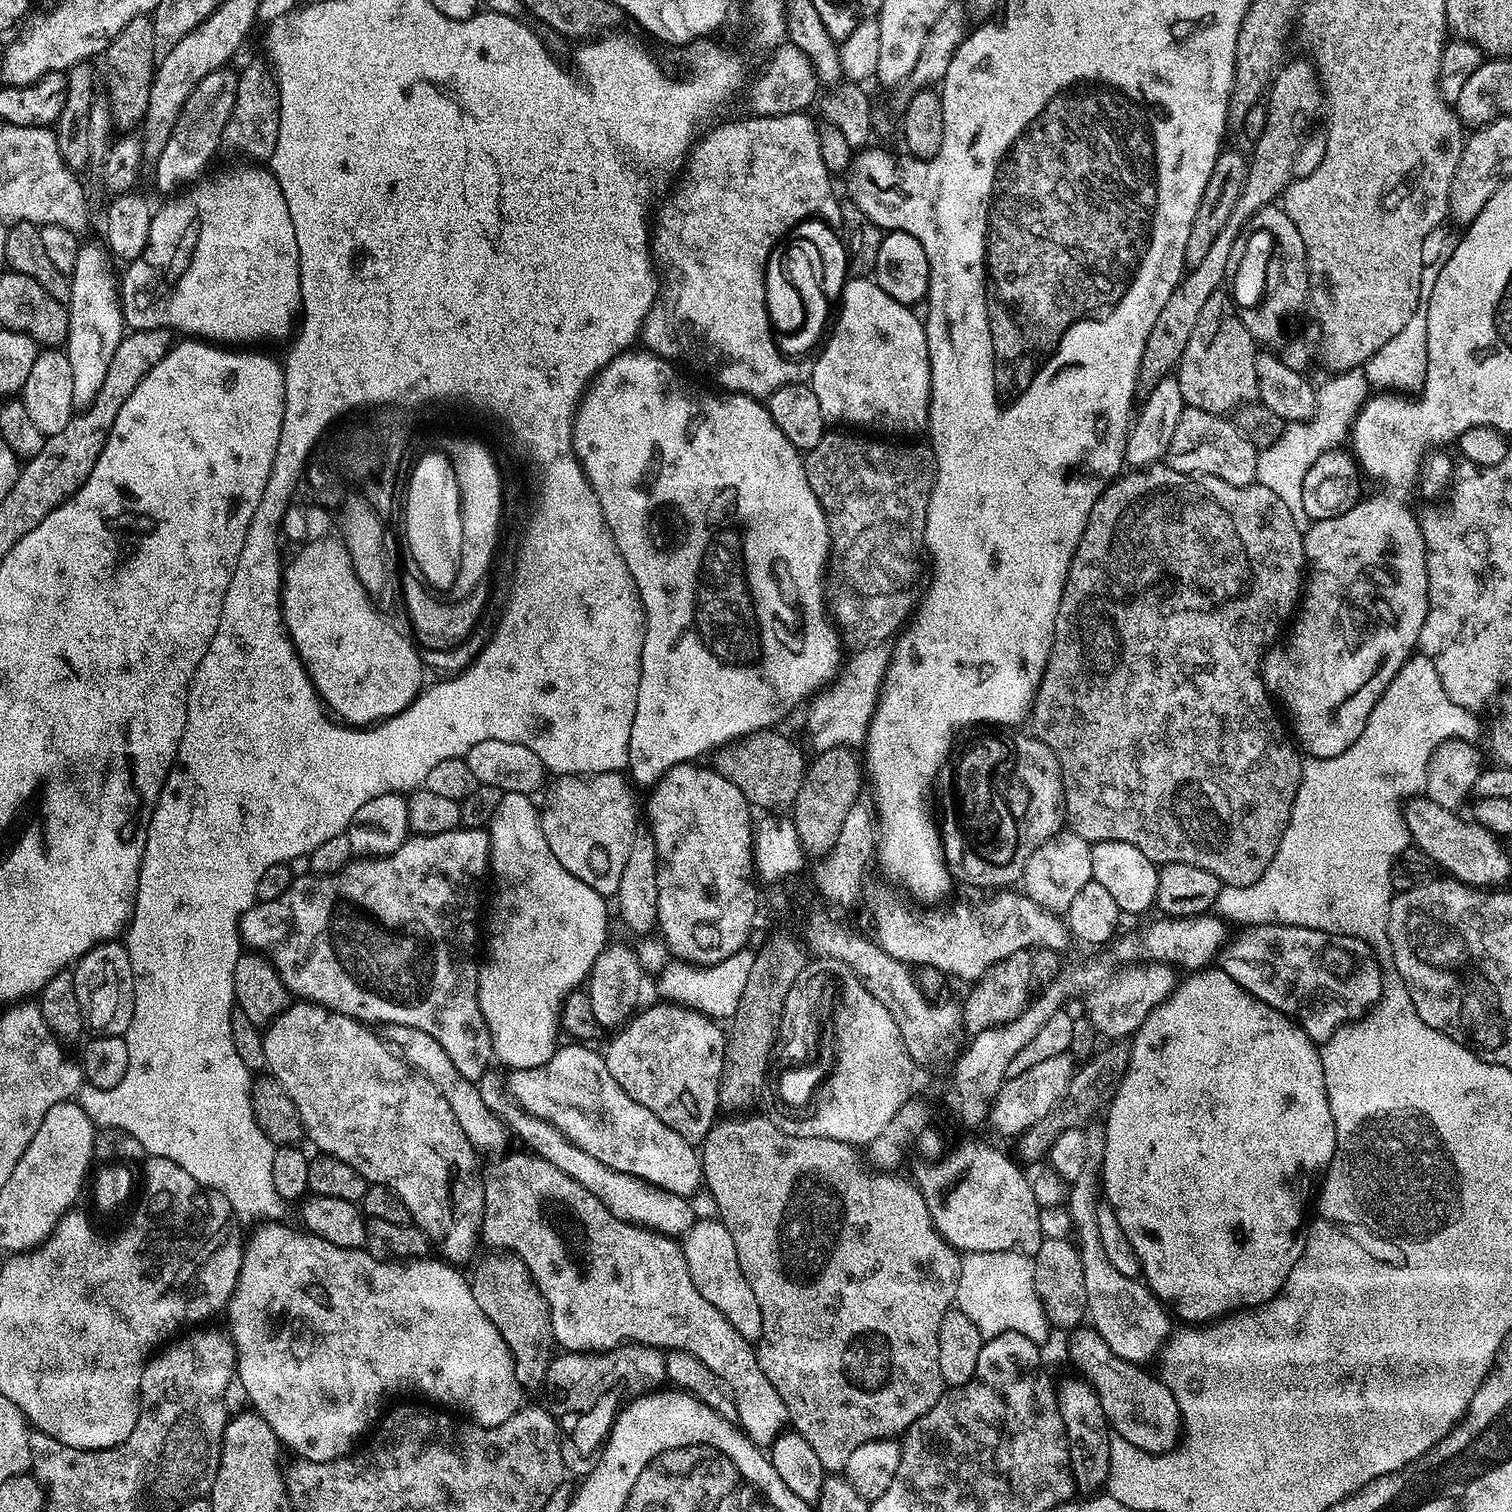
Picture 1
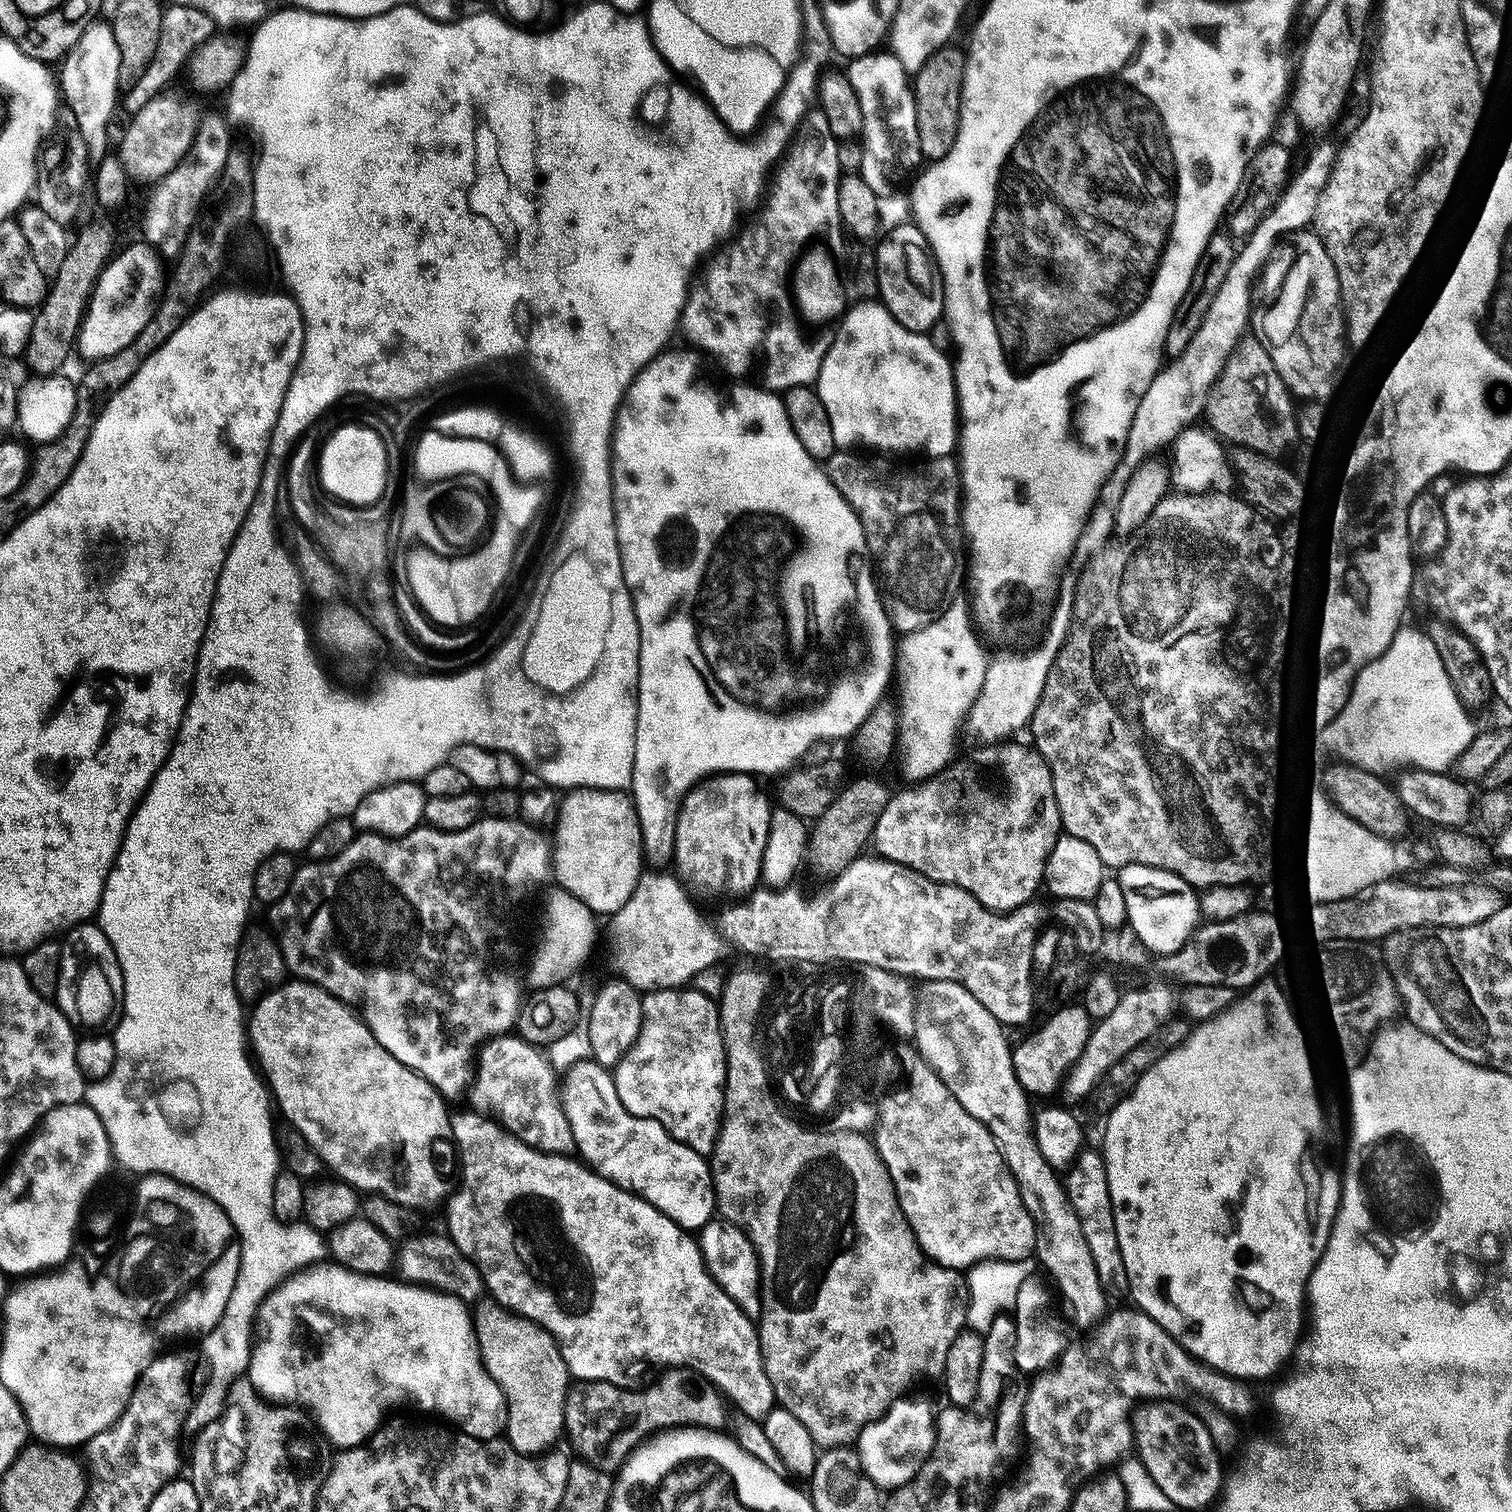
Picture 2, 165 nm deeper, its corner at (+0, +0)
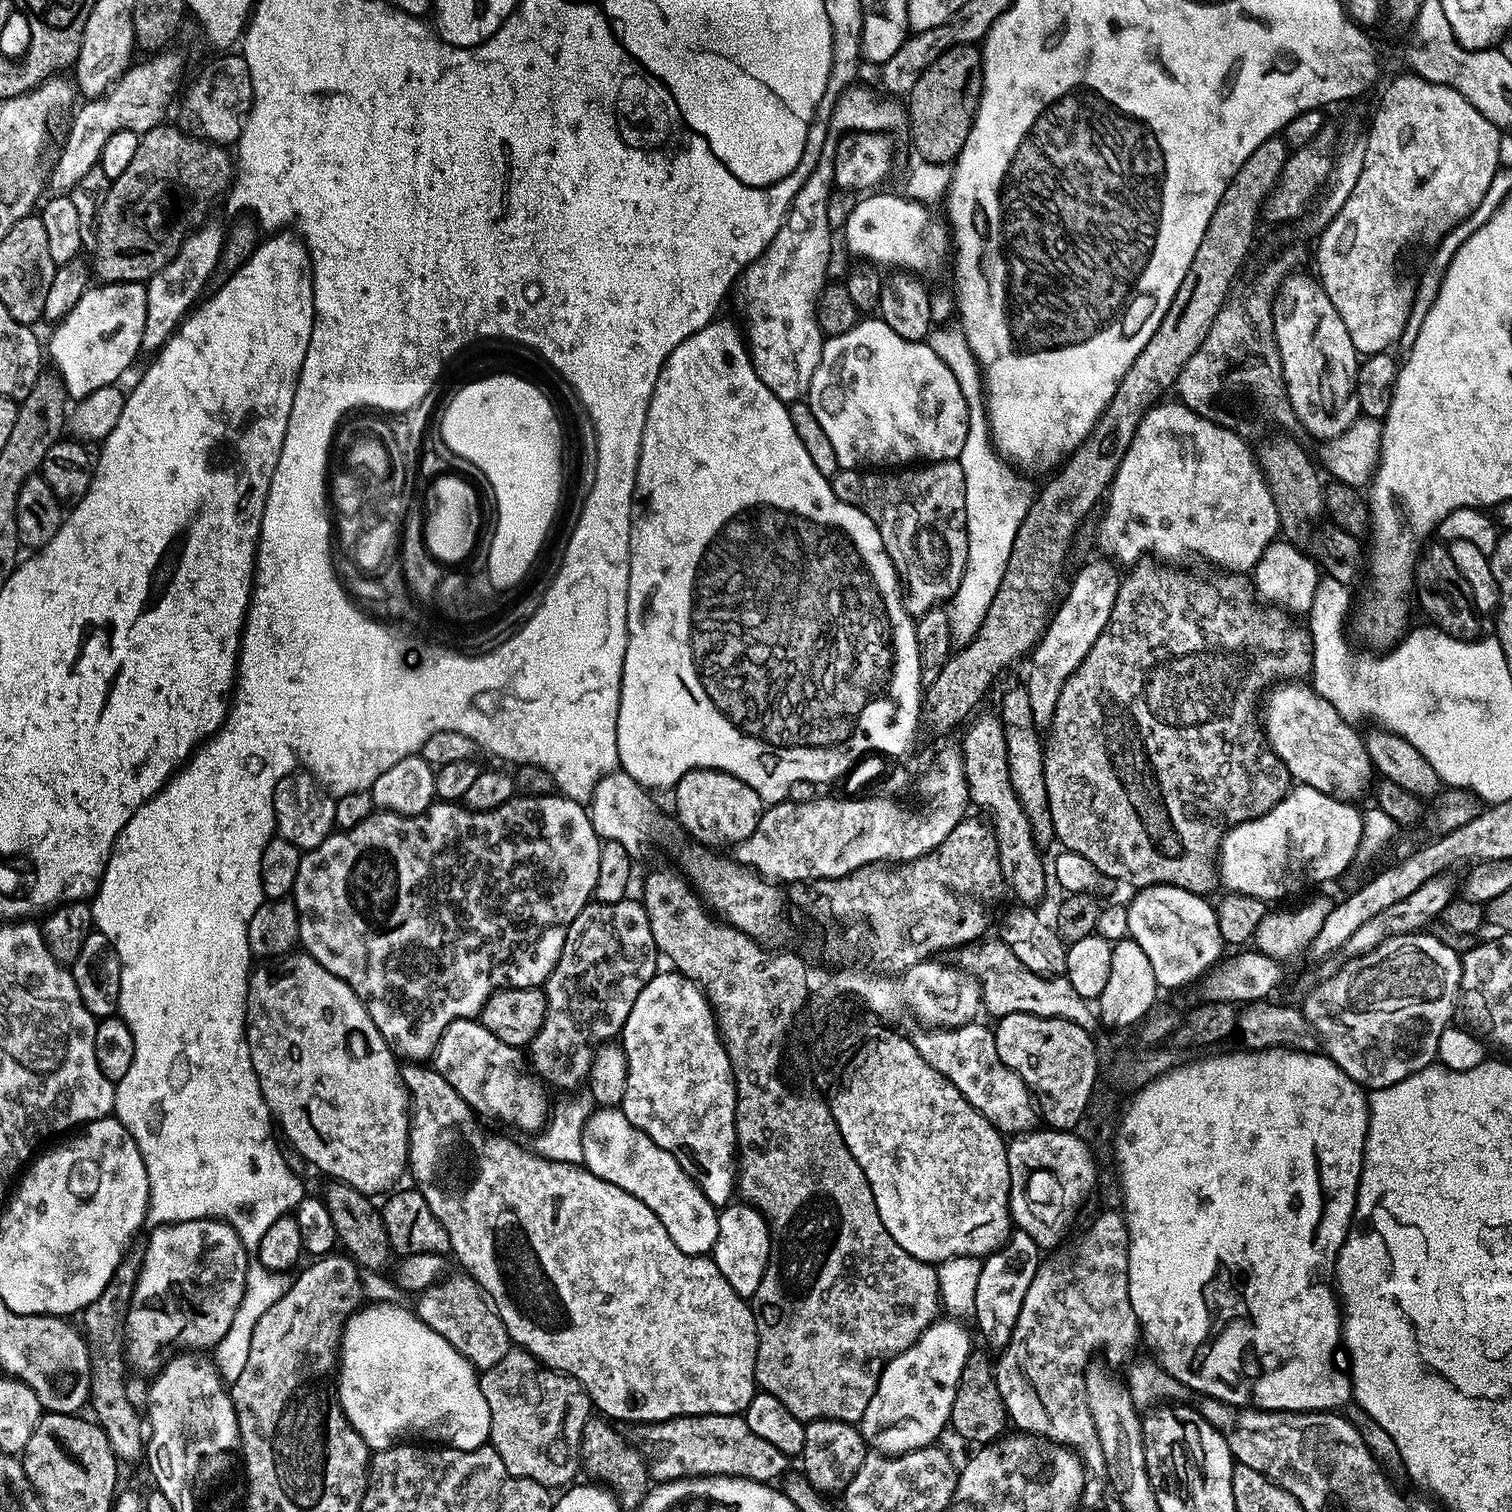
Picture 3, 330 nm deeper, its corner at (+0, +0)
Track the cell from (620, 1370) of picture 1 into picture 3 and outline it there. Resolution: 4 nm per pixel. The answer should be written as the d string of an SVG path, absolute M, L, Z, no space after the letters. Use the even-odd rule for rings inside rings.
M675 1416L657 1424L637 1423L630 1435L631 1443L648 1465L653 1481L687 1480L694 1476L741 1476L759 1484L779 1481L789 1471L789 1457L758 1438L754 1430L738 1416Z

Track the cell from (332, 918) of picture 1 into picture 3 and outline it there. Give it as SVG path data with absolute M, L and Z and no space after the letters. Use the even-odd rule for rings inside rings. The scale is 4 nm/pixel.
M559 794L551 796L516 796L513 799L507 800L502 806L498 806L492 812L473 812L471 808L465 808L456 802L434 802L425 812L417 816L400 816L396 812L373 810L366 819L358 822L358 826L333 831L317 848L305 851L301 855L300 865L298 866L298 878L294 882L290 893L290 899L295 904L296 913L298 914L298 926L300 927L299 943L302 945L303 951L307 952L309 956L313 956L322 966L326 966L326 970L330 970L330 974L334 974L342 982L346 982L346 986L350 986L350 990L354 990L354 994L358 994L358 998L366 1006L366 1010L370 1014L374 1026L378 1026L382 1038L389 1044L397 1057L403 1058L408 1062L424 1062L427 1061L427 1056L429 1059L435 1053L438 1042L442 1038L446 1026L450 1026L450 1022L479 1017L484 1003L496 991L501 988L539 988L547 981L548 976L554 970L554 966L562 954L562 946L566 942L569 926L574 922L574 918L578 918L580 911L593 899L596 883L598 882L598 862L600 861L601 843L602 841L596 835L596 831L592 825L589 809L581 801L569 800L567 796Z

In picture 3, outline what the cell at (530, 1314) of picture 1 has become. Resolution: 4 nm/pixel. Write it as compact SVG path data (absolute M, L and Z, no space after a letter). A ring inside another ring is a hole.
M519 1346L508 1351L506 1358L502 1358L502 1362L493 1368L483 1369L479 1378L482 1394L486 1394L486 1406L490 1406L490 1444L502 1462L506 1462L506 1470L510 1470L512 1476L530 1478L549 1490L560 1490L571 1485L582 1468L582 1426L586 1426L594 1412L594 1405L584 1385L579 1384L573 1376L543 1367L536 1357Z

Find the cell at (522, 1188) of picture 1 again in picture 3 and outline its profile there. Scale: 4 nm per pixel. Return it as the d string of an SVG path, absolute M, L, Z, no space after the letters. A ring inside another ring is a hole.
M408 1062L401 1067L400 1077L404 1080L404 1087L408 1090L408 1099L410 1101L410 1127L408 1130L410 1176L412 1172L413 1178L416 1179L415 1187L422 1194L422 1198L426 1198L426 1206L430 1206L430 1210L434 1210L434 1218L438 1218L438 1222L442 1222L442 1226L450 1238L451 1255L454 1254L460 1259L460 1264L464 1267L461 1269L479 1284L484 1295L488 1297L492 1307L496 1309L496 1313L502 1318L502 1322L508 1331L509 1341L513 1345L523 1348L531 1356L536 1357L543 1367L552 1368L555 1372L563 1372L565 1376L573 1376L579 1384L584 1385L584 1389L588 1392L593 1405L612 1422L617 1422L616 1420L632 1420L631 1422L657 1424L660 1420L672 1420L675 1416L738 1416L748 1411L750 1402L756 1397L758 1391L756 1382L756 1351L758 1350L756 1319L752 1313L749 1301L745 1297L739 1296L730 1286L730 1282L726 1282L726 1278L722 1278L722 1270L718 1270L718 1266L713 1260L708 1256L691 1256L682 1250L678 1250L678 1246L674 1246L670 1234L666 1234L666 1226L662 1226L658 1214L654 1214L654 1210L650 1210L650 1206L646 1206L646 1202L638 1202L638 1198L634 1198L634 1194L626 1194L626 1190L618 1190L618 1186L598 1178L589 1168L580 1164L567 1164L566 1162L547 1160L544 1156L537 1155L535 1151L529 1150L527 1152L522 1145L515 1144L514 1141L507 1140L504 1136L495 1136L492 1132L484 1132L483 1126L476 1121L477 1113L474 1109L460 1097L458 1090L454 1090L454 1086L450 1086L450 1082L446 1082L446 1078L442 1078L442 1074L436 1071L435 1067L425 1066L420 1062Z

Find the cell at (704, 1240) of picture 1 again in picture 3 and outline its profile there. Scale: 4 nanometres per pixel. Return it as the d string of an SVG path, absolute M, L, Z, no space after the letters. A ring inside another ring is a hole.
M732 1202L719 1209L718 1238L712 1247L710 1259L718 1266L718 1270L722 1270L722 1278L730 1282L739 1296L755 1296L762 1282L762 1274L766 1274L771 1249L772 1234L764 1215L757 1208L747 1202Z

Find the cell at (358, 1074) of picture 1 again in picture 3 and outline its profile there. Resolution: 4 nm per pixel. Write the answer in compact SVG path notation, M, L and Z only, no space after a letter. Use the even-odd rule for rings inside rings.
M303 950L293 951L291 954L273 959L271 962L264 962L264 964L253 971L248 982L248 1009L246 1010L246 1018L244 1019L246 1031L248 1033L248 1049L250 1050L250 1058L254 1062L254 1074L258 1078L258 1086L262 1090L262 1094L266 1098L268 1108L272 1111L275 1123L284 1131L284 1136L317 1168L320 1172L325 1172L328 1178L332 1180L341 1180L344 1184L354 1186L354 1190L363 1192L365 1194L377 1194L376 1192L387 1193L393 1187L392 1183L399 1178L400 1175L405 1175L406 1169L409 1167L408 1162L408 1130L410 1127L410 1101L408 1099L408 1090L404 1087L404 1080L400 1077L401 1065L398 1063L398 1057L389 1044L382 1038L382 1034L378 1030L378 1026L374 1026L374 1022L370 1018L370 1014L366 1010L366 1006L358 998L358 994L354 994L354 990L350 990L350 986L346 986L346 982L342 982L334 974L330 974L330 970L326 970L326 966L322 966L313 956L309 956Z

